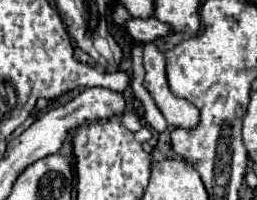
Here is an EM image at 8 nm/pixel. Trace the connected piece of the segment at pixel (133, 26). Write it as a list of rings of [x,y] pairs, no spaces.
[[[149,17],[149,19],[131,19],[131,21],[127,21],[127,31],[139,43],[149,43],[149,41],[155,41],[155,39],[161,39],[165,35],[175,33],[171,25],[161,23],[155,17]]]

